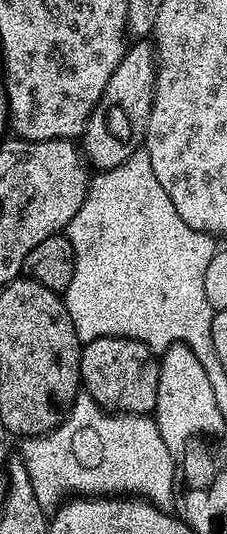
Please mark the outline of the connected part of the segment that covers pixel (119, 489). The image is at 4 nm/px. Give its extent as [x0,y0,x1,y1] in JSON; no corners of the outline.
[18,392,176,512]

